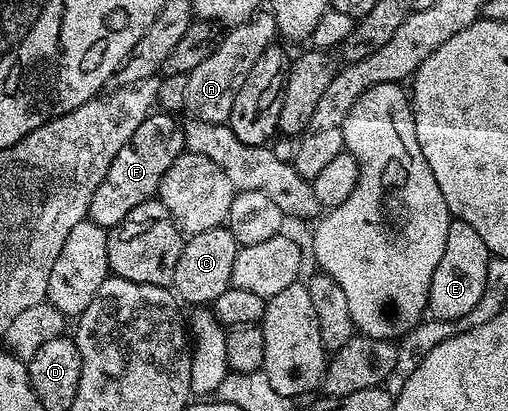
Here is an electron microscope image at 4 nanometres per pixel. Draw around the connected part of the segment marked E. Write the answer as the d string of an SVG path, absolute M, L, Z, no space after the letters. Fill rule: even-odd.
M450 221L447 228L447 248L443 248L443 257L439 260L439 268L435 268L435 276L431 276L431 292L429 293L428 313L438 322L457 323L483 296L483 288L487 284L487 264L491 255L487 244L471 228L471 224Z

